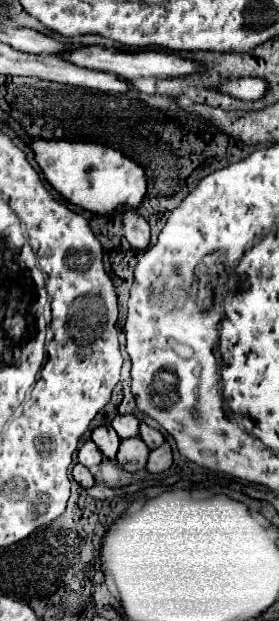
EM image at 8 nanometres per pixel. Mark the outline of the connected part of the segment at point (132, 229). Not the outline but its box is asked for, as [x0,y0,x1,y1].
[124,212,150,248]

